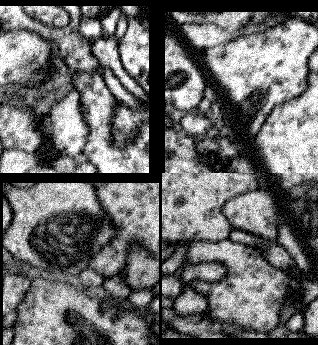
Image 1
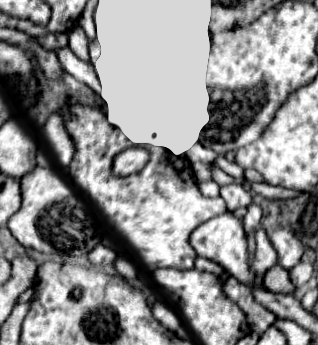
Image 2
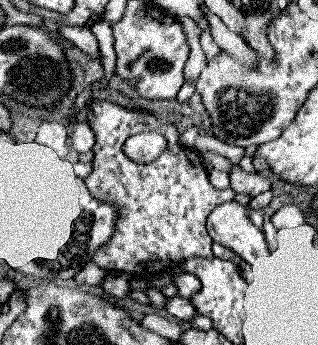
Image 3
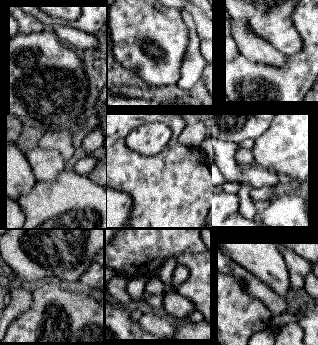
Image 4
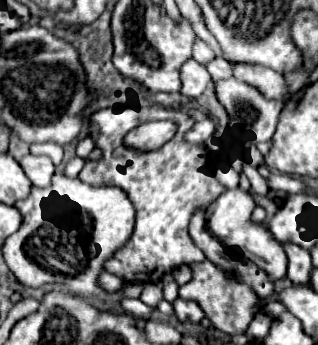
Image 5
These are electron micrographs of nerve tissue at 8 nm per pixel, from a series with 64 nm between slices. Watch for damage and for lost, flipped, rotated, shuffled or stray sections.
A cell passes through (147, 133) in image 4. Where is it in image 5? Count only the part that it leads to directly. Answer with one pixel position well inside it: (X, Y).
(148, 136)

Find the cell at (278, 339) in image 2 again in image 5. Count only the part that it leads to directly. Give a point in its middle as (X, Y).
(287, 338)

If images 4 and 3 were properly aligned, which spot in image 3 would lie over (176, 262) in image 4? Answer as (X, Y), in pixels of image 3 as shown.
(186, 269)

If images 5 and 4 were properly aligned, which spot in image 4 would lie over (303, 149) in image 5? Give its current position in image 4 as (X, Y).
(294, 144)

